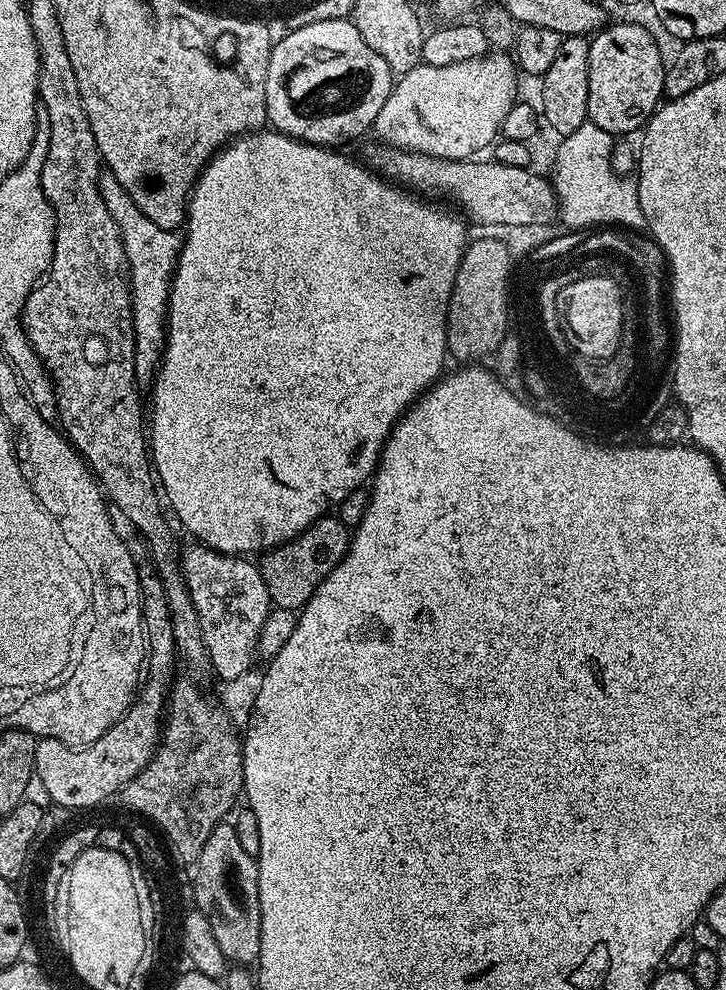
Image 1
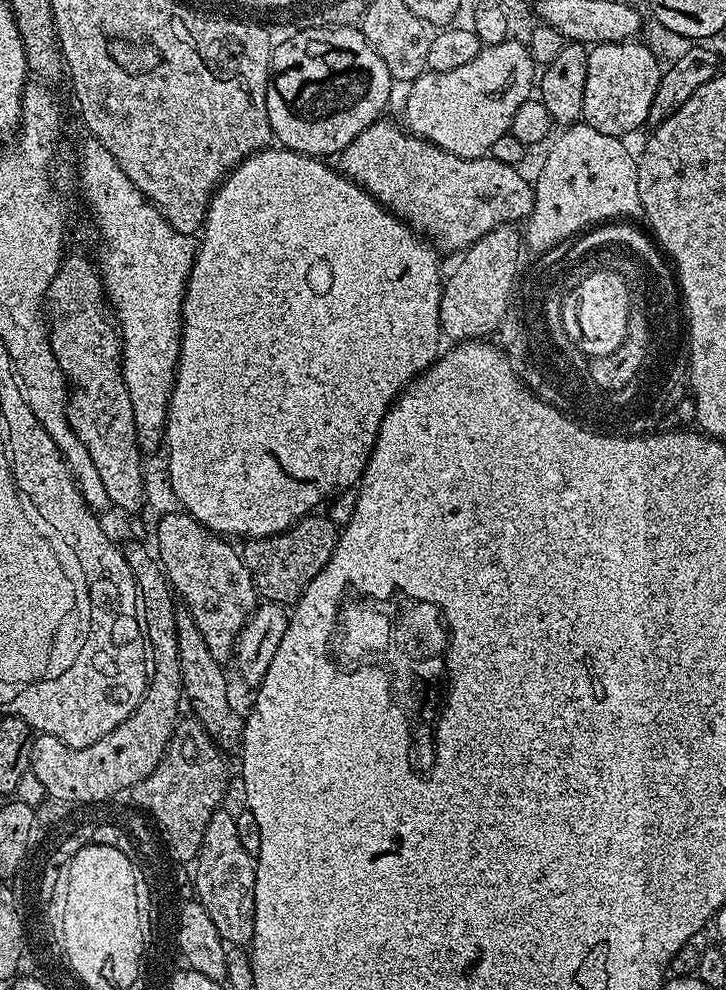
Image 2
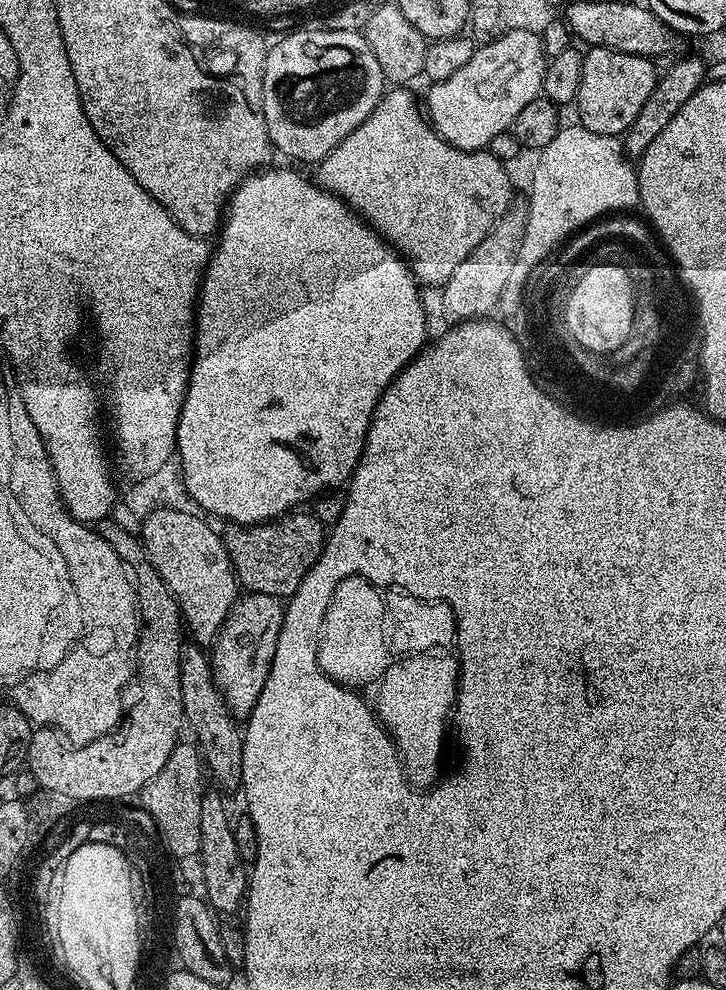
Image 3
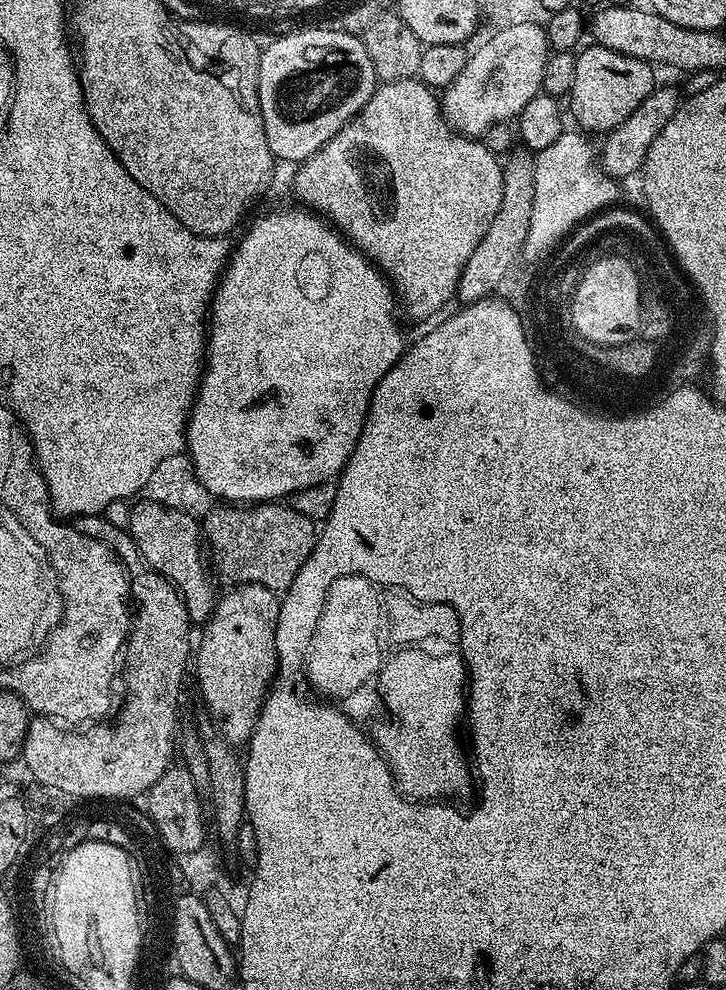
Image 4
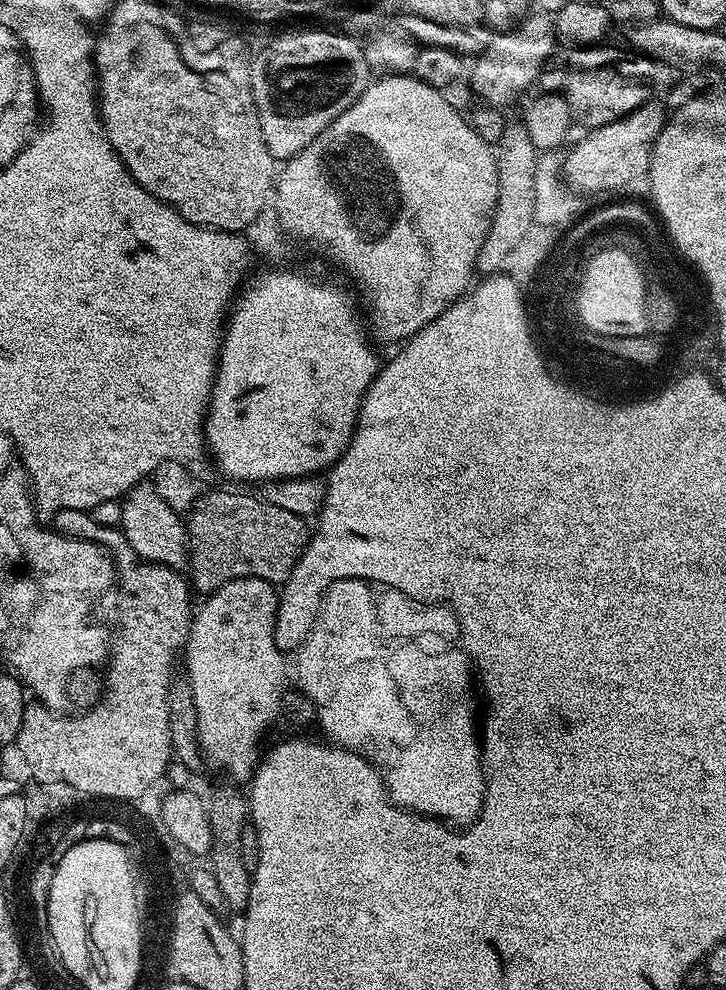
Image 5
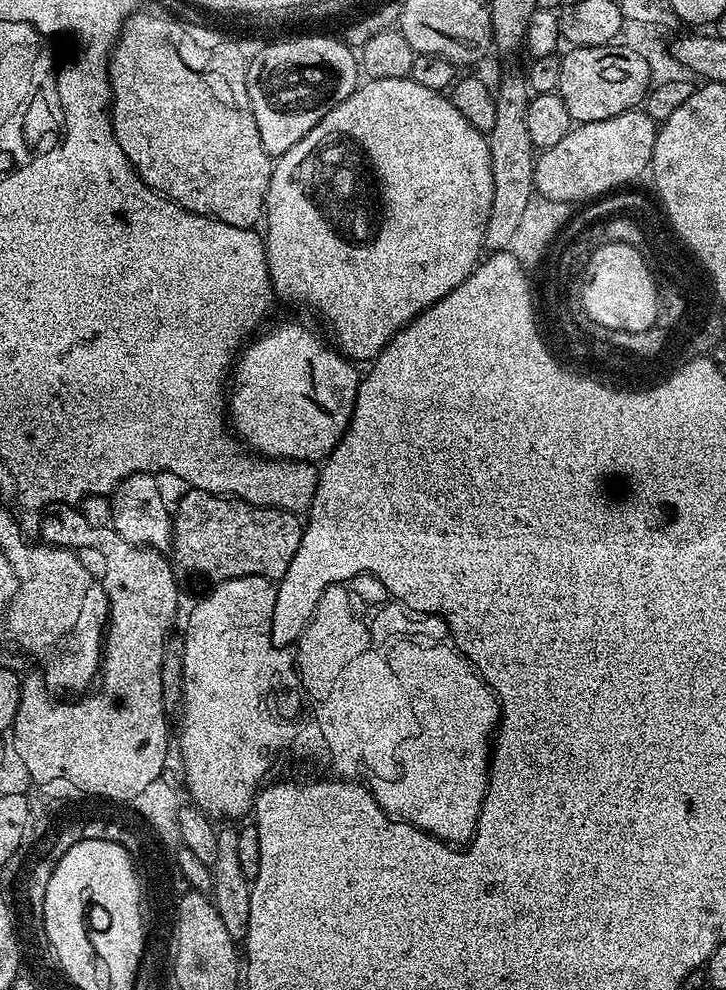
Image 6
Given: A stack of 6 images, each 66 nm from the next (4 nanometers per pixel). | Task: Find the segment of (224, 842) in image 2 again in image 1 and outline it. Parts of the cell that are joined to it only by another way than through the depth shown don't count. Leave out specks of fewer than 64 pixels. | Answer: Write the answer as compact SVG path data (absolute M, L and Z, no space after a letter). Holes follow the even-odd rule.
M235 826L218 828L204 848L196 880L198 900L216 930L214 938L217 939L223 956L237 965L255 963L261 952L261 912L256 861L254 856L243 849Z

